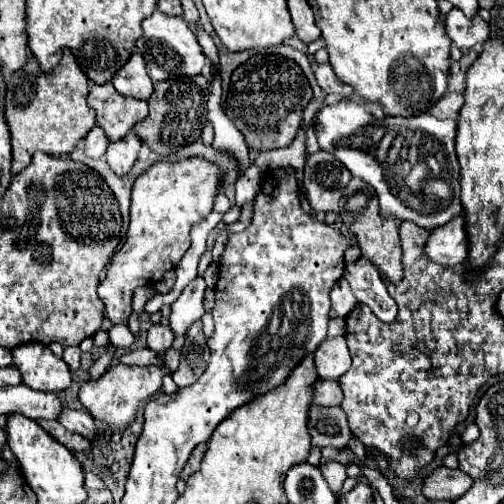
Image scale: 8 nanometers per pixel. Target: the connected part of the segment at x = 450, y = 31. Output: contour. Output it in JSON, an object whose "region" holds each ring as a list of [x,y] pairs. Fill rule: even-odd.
{"region":[[[453,9],[447,15],[447,35],[459,49],[471,49],[489,39],[489,25],[479,15],[469,19],[463,11]]]}

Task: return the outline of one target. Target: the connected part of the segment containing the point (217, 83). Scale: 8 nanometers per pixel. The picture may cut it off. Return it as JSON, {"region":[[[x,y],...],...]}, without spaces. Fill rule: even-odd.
{"region":[[[211,67],[211,75],[213,75],[213,81],[211,81],[211,95],[209,95],[209,101],[207,101],[207,107],[209,107],[207,117],[215,127],[213,145],[217,149],[231,151],[237,157],[237,161],[241,165],[241,171],[245,171],[249,167],[249,153],[247,153],[245,139],[243,139],[241,131],[237,131],[237,127],[229,121],[229,117],[221,109],[221,77],[219,77],[215,67]]]}

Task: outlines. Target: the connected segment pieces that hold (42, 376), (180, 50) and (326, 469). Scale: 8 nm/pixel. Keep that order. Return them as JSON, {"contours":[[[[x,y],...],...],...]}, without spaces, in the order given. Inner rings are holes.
{"contours":[[[[25,343],[13,349],[13,367],[21,371],[23,385],[37,391],[63,391],[71,387],[71,373],[63,359],[55,357],[47,345],[41,343]]],[[[153,11],[153,15],[143,21],[143,35],[137,41],[137,51],[147,61],[147,73],[153,83],[175,77],[199,75],[207,63],[195,33],[187,27],[183,17],[171,17],[161,11]]],[[[325,461],[319,469],[321,469],[325,481],[329,483],[331,491],[337,493],[337,491],[343,487],[343,481],[347,479],[347,475],[345,475],[345,465],[339,463],[339,461]]]]}

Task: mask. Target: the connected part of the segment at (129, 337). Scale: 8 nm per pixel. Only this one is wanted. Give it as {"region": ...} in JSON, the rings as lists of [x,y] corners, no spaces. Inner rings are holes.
{"region":[[[115,327],[111,331],[111,343],[117,347],[117,349],[127,349],[131,343],[133,343],[133,333],[127,329],[127,327]]]}

